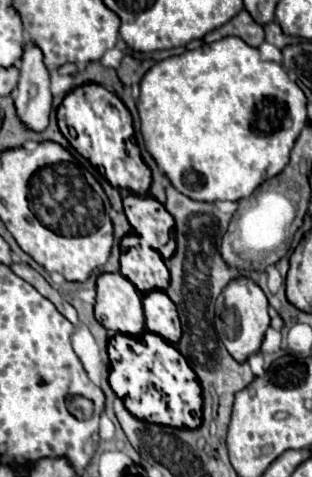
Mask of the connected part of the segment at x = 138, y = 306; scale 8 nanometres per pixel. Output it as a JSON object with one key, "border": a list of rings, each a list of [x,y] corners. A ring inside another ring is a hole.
{"border":[[[102,274],[98,278],[98,298],[94,304],[96,320],[106,328],[126,336],[144,334],[146,320],[142,296],[122,274]]]}

